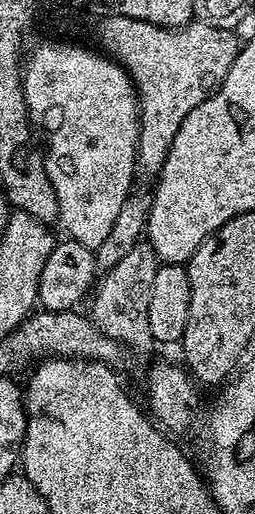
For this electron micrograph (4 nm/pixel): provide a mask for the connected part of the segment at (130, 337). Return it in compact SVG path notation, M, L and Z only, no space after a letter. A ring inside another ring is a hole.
M140 240L126 256L113 264L113 268L109 268L109 272L101 275L94 287L89 309L91 321L105 336L109 336L109 340L117 340L130 353L132 350L135 354L147 354L151 349L156 349L153 332L149 332L149 296L153 276L157 276L160 265L150 242Z

